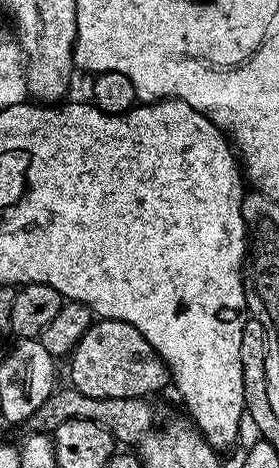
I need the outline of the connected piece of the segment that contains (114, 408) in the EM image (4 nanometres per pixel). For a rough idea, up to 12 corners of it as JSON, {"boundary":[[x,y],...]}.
{"boundary":[[72,387],[53,394],[23,423],[53,434],[70,419],[109,430],[133,447],[154,432],[143,397],[95,399]]}

